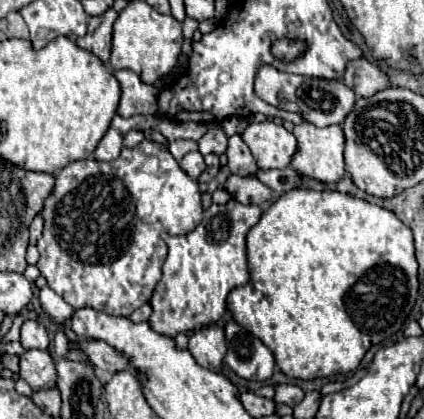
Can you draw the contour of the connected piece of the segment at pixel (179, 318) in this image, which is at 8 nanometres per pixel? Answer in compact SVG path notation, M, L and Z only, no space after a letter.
M230 199L224 205L212 203L194 231L180 237L166 237L168 257L162 267L164 275L150 299L150 325L154 331L176 337L180 331L192 331L216 323L224 315L228 293L250 279L246 233L260 221L260 217L262 209L258 205L242 205L236 199Z

